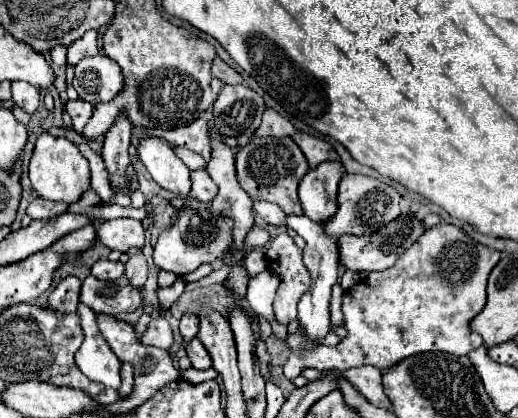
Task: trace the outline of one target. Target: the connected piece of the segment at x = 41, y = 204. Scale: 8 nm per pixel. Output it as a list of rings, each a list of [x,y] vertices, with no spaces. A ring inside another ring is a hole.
[[[34,198],[30,202],[30,206],[26,208],[26,214],[32,218],[32,220],[50,220],[50,218],[56,218],[60,214],[66,212],[66,204],[60,204],[60,202],[48,202],[48,200],[42,200],[42,198]]]

